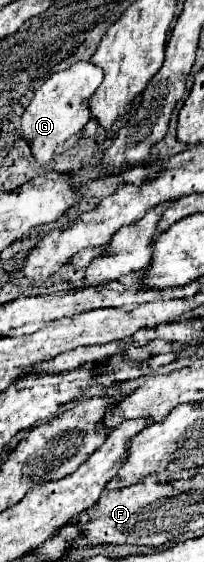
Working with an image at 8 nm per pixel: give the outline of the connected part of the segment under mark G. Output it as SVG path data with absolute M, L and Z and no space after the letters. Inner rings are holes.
M76 62L70 68L52 74L34 94L26 112L22 114L22 134L30 144L38 166L46 166L54 160L54 152L70 136L76 136L90 120L90 98L102 82L100 66L92 62Z

